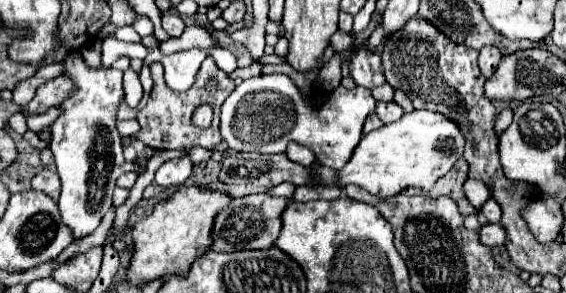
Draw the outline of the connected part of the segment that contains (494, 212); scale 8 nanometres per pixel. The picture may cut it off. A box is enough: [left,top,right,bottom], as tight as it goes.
[481,199,501,223]

